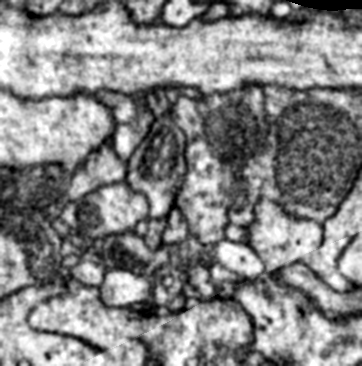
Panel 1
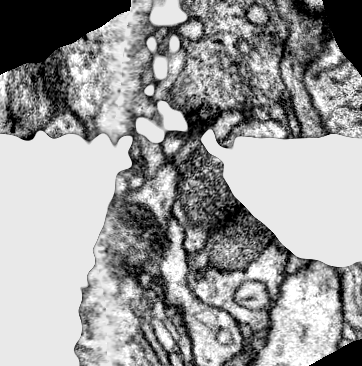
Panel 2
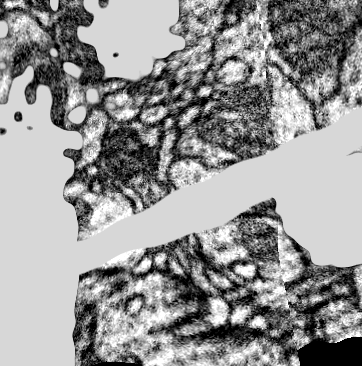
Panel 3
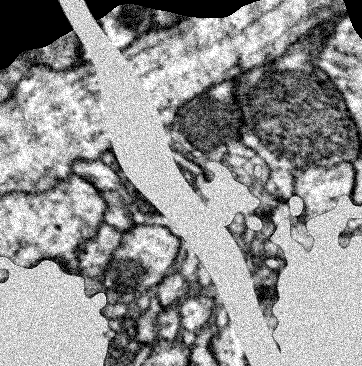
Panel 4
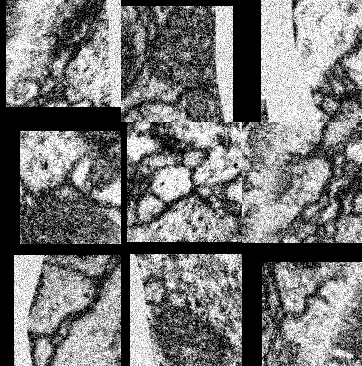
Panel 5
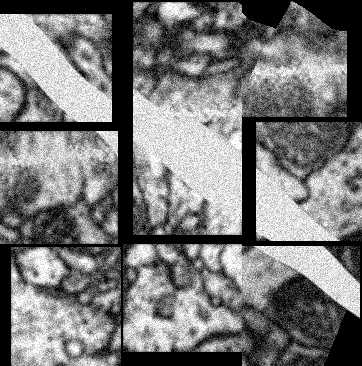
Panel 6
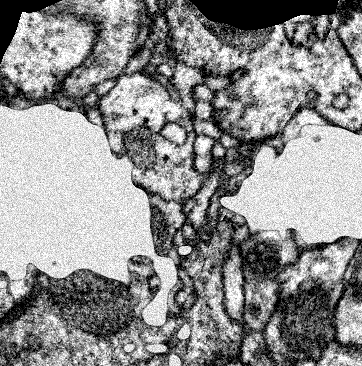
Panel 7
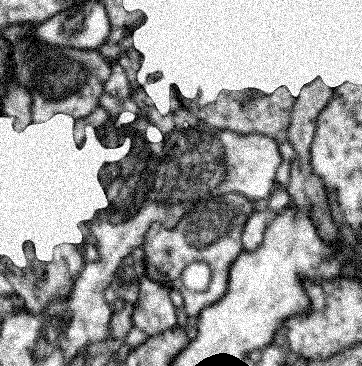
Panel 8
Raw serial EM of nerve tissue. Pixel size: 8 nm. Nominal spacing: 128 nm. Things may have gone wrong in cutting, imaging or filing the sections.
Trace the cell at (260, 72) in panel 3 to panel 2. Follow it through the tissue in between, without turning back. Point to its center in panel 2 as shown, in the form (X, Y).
(217, 78)

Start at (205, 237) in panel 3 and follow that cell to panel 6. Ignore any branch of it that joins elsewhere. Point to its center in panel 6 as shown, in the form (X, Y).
(158, 329)

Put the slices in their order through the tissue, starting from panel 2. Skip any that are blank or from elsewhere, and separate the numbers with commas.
2, 8, 5, 3, 7, 6, 1, 4

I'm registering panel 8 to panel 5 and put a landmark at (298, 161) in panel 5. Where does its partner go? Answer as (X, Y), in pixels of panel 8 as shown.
(69, 286)

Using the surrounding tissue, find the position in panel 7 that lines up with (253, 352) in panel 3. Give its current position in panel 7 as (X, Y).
(201, 52)

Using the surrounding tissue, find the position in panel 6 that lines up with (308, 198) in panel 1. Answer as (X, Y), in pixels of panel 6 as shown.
(292, 161)

